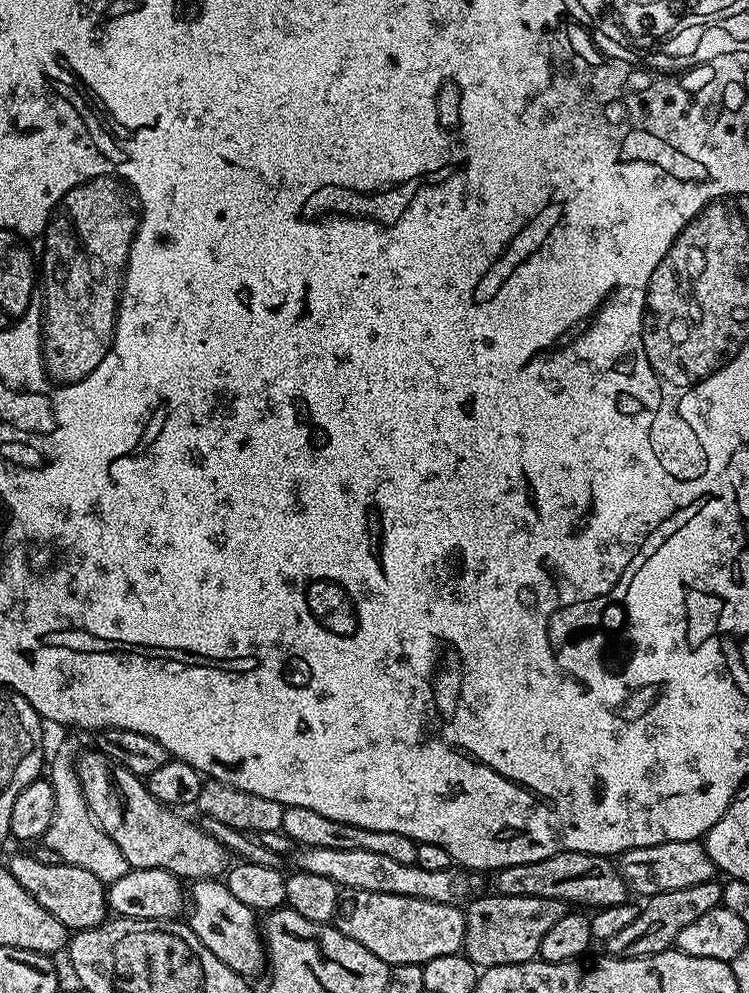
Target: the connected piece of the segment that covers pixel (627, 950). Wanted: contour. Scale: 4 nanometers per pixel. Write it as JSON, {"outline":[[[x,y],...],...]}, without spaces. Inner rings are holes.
{"outline":[[[713,878],[706,882],[698,882],[698,886],[686,886],[682,890],[670,890],[666,894],[647,897],[638,918],[634,918],[630,926],[626,926],[606,942],[607,955],[642,958],[669,951],[675,945],[678,933],[686,926],[692,925],[700,915],[708,913],[709,910],[721,907],[724,890],[721,881],[718,881],[719,879]]]}

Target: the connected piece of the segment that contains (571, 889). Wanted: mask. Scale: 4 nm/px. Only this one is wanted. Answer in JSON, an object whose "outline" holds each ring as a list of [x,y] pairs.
{"outline":[[[555,852],[550,858],[542,858],[542,862],[506,866],[493,876],[496,877],[490,880],[490,888],[492,884],[491,891],[495,895],[558,898],[567,905],[583,906],[588,910],[618,906],[625,903],[630,896],[628,883],[622,879],[619,867],[609,857],[585,852]]]}

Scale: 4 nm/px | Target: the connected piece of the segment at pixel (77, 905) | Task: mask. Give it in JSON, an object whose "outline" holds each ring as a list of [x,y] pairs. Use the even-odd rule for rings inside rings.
{"outline":[[[24,852],[10,857],[6,867],[10,874],[14,874],[14,878],[18,878],[18,886],[22,886],[22,890],[26,890],[26,894],[30,894],[38,906],[50,910],[50,914],[54,914],[54,918],[58,918],[58,922],[65,924],[68,929],[96,928],[109,919],[106,885],[88,870],[63,862],[38,862],[35,855],[28,853],[27,856]]]}

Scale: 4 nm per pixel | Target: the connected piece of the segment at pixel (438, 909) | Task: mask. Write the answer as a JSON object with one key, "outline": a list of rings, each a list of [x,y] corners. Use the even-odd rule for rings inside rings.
{"outline":[[[348,890],[341,895],[340,905],[336,908],[334,923],[338,931],[354,942],[362,942],[370,954],[382,958],[389,966],[394,964],[425,964],[430,958],[442,958],[442,954],[454,954],[464,947],[466,922],[465,909],[455,904],[426,902],[422,898],[406,898],[398,894],[378,894],[366,890]]]}

